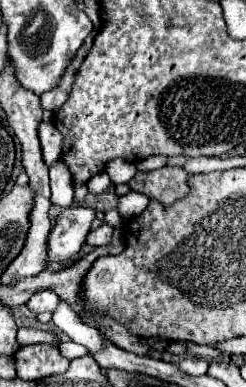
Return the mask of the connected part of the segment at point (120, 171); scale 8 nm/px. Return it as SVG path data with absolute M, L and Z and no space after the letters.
M114 158L110 160L110 164L106 164L104 172L110 176L112 184L126 184L136 174L136 166L122 158Z

